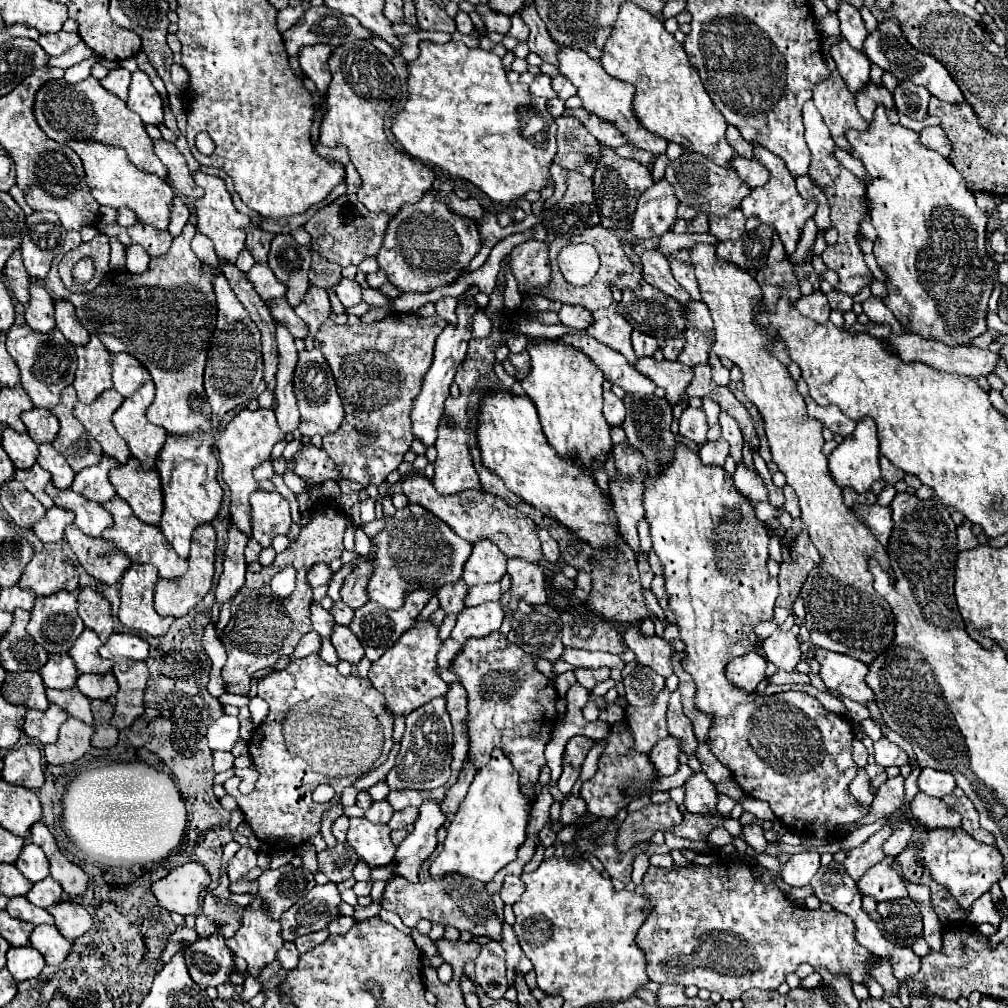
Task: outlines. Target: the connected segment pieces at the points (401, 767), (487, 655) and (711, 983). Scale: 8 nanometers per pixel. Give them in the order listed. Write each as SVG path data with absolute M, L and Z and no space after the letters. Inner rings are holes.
M433 698L429 704L415 708L407 716L407 728L401 740L401 750L397 756L395 768L387 774L387 784L391 790L431 790L439 788L449 780L449 764L451 764L451 746L453 746L453 732L449 712L445 708L445 698Z
M491 632L491 636L465 640L463 650L453 660L451 670L459 676L461 686L469 696L469 758L475 768L489 762L491 752L501 748L513 760L519 772L521 790L529 800L535 800L535 782L539 770L545 764L543 748L551 738L557 724L557 690L555 684L537 670L537 656L529 656L517 644L511 644L501 632Z
M723 860L723 862L717 862L713 866L697 866L697 868L677 868L677 870L667 870L667 868L655 868L655 866L649 866L649 870L645 872L645 896L653 898L653 912L649 914L649 918L643 922L643 926L639 928L639 934L637 934L637 944L643 948L645 956L647 956L647 968L649 968L649 978L653 982L659 982L659 984L683 984L683 986L691 986L695 984L697 988L707 988L709 992L719 992L723 996L723 1000L735 1000L735 998L741 998L743 992L751 990L751 988L761 988L761 990L769 990L769 988L777 988L785 976L790 973L794 973L797 970L799 964L807 962L811 964L813 968L827 968L831 972L847 972L849 978L853 982L863 982L865 976L869 974L869 962L871 962L871 954L869 950L865 950L863 946L859 946L853 938L853 920L837 910L831 910L831 912L823 912L823 910L805 910L805 908L793 908L791 910L791 904L787 906L787 900L785 900L785 894L775 886L769 870L765 868L757 868L757 866L751 866L751 864L743 864L743 862L729 862L729 860ZM755 870L763 872L763 876L759 880L755 880L753 872Z

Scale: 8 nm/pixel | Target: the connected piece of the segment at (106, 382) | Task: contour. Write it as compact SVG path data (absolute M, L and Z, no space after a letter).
M91 336L89 344L77 346L77 372L75 372L75 390L77 398L83 404L91 404L97 396L109 388L111 384L111 368L109 368L109 350L101 344L97 336Z

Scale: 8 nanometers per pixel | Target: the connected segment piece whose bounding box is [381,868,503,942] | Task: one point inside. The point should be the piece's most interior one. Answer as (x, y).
(464, 904)

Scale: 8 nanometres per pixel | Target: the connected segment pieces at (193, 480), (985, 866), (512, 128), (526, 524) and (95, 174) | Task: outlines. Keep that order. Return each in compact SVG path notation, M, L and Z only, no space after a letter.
M193 434L193 436L167 436L167 442L157 460L157 470L161 474L163 484L163 518L161 532L173 546L173 550L187 558L191 550L191 534L197 526L211 522L219 508L223 490L217 482L217 458L213 454L213 434Z
M939 828L939 830L925 830L921 840L925 842L921 852L917 854L919 862L929 868L933 880L947 886L951 896L961 904L963 910L969 910L973 900L977 900L983 892L991 888L991 884L999 882L1005 874L1001 852L997 852L995 846L981 844L973 840L965 830L961 828Z
M425 40L425 42L419 42L419 50L421 50L419 58L407 64L407 72L409 72L409 78L407 78L407 92L409 92L407 104L391 120L391 124L393 124L391 132L401 142L405 152L411 154L417 160L431 162L433 166L439 166L441 170L449 172L451 176L459 176L459 178L465 178L465 180L473 182L479 190L483 190L491 200L497 200L497 202L511 202L517 196L523 196L529 190L541 190L543 186L547 186L547 180L551 178L549 164L553 162L553 156L557 152L555 120L553 120L553 116L545 108L547 100L541 100L541 98L533 96L529 92L527 84L511 84L507 80L507 72L505 72L503 64L501 64L501 58L495 56L493 52L487 52L487 50L481 50L481 48L467 48L463 42L453 42L453 40L449 40L445 44L435 44L435 42Z
M411 472L411 474L403 476L401 490L409 498L411 504L419 504L419 506L427 508L431 514L435 514L439 520L449 524L461 538L469 540L471 544L475 544L479 538L487 536L499 546L499 550L507 558L517 556L517 558L529 560L529 562L537 562L541 558L541 546L539 546L539 538L535 532L533 520L523 516L519 510L511 508L499 496L493 496L483 490L465 490L463 496L457 496L457 494L441 496L433 488L433 482L421 472Z
M67 142L83 160L85 166L85 178L87 186L93 194L93 198L101 206L125 206L131 212L135 212L137 222L149 224L157 230L167 230L169 226L169 216L173 208L173 190L165 180L159 176L153 176L149 172L141 172L135 164L129 162L125 150L115 148L115 146L105 146L99 142Z

